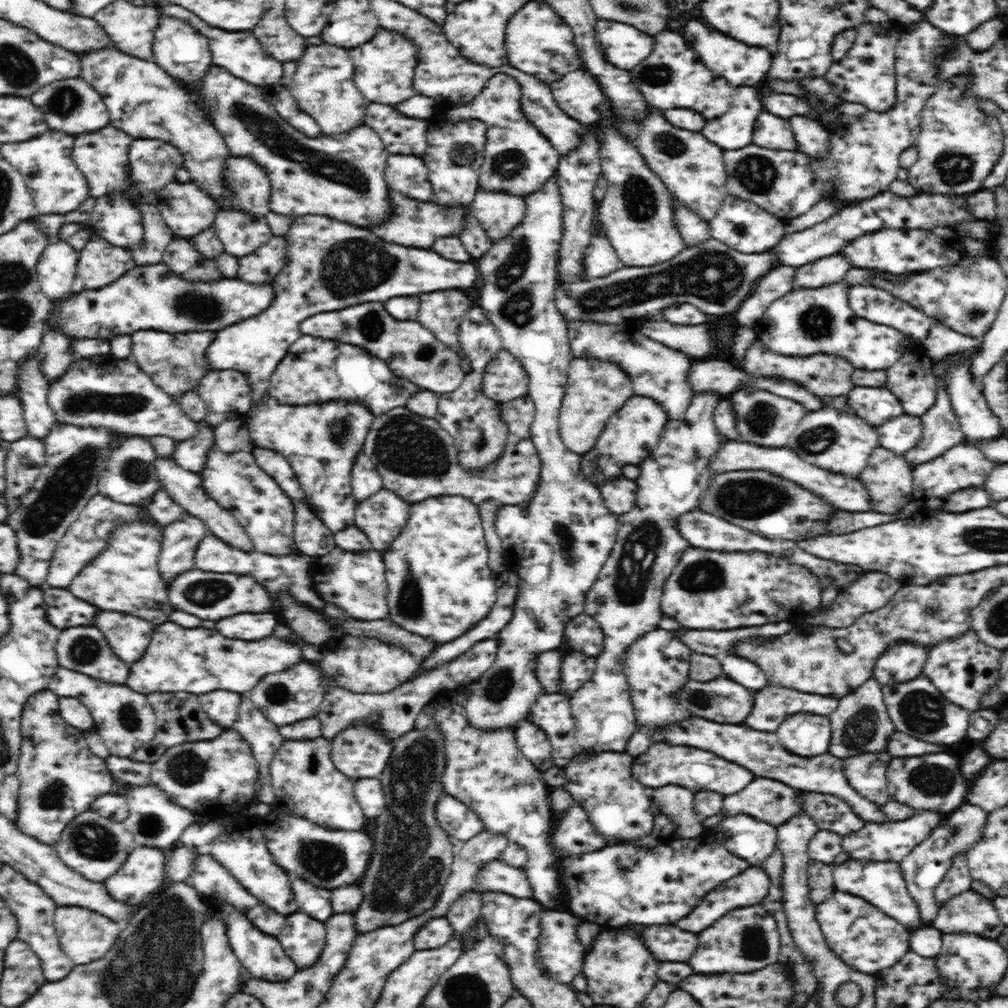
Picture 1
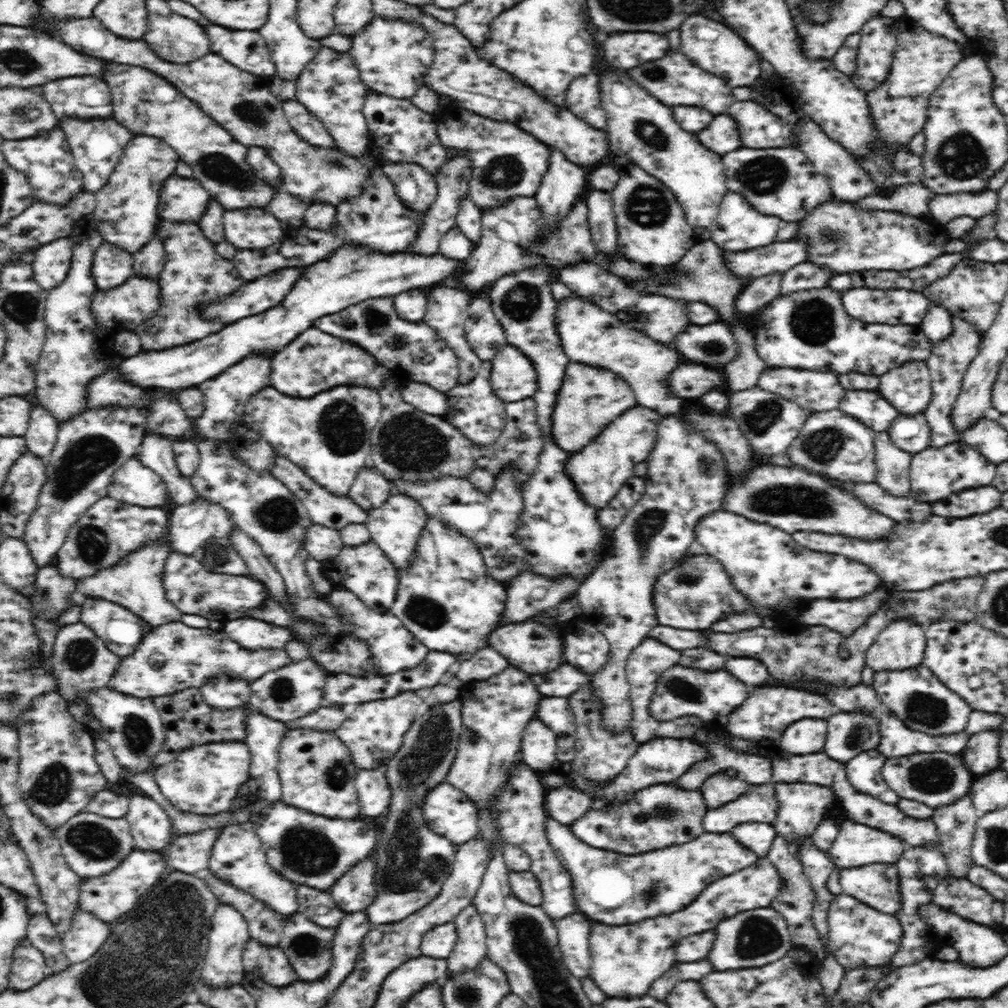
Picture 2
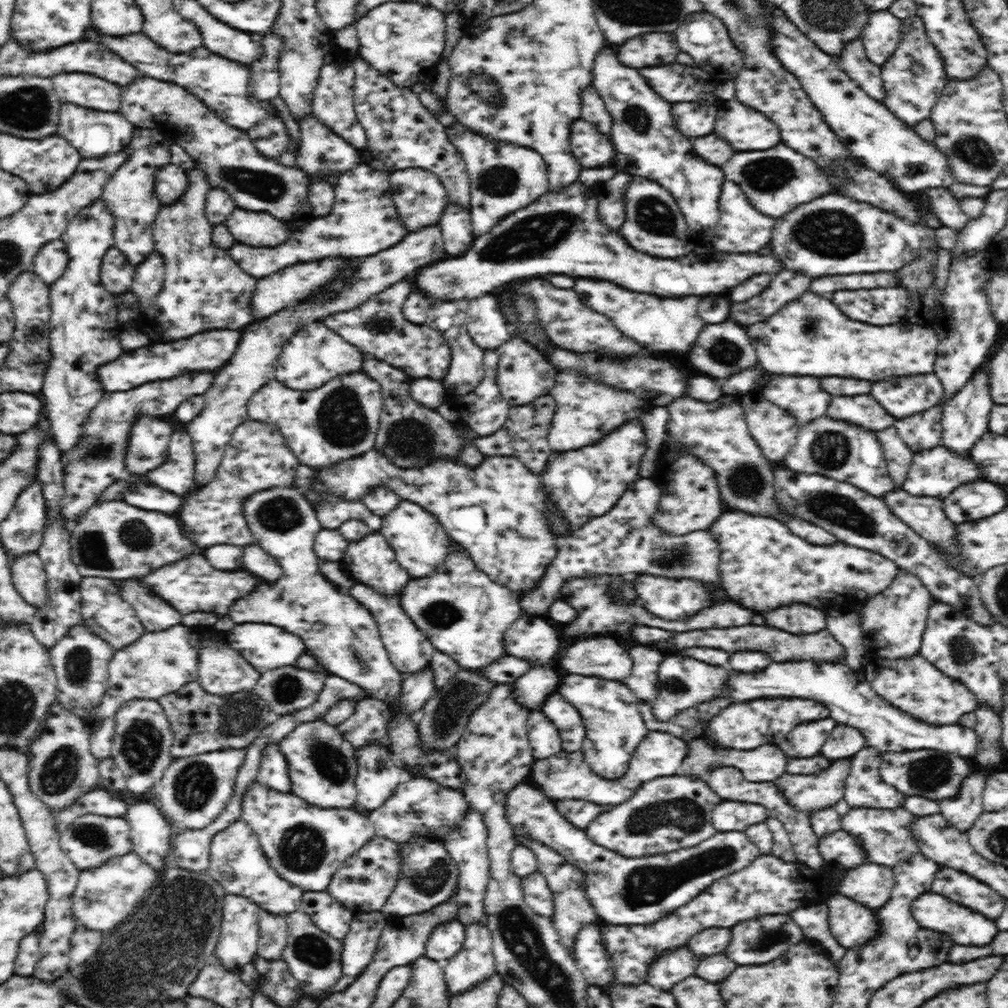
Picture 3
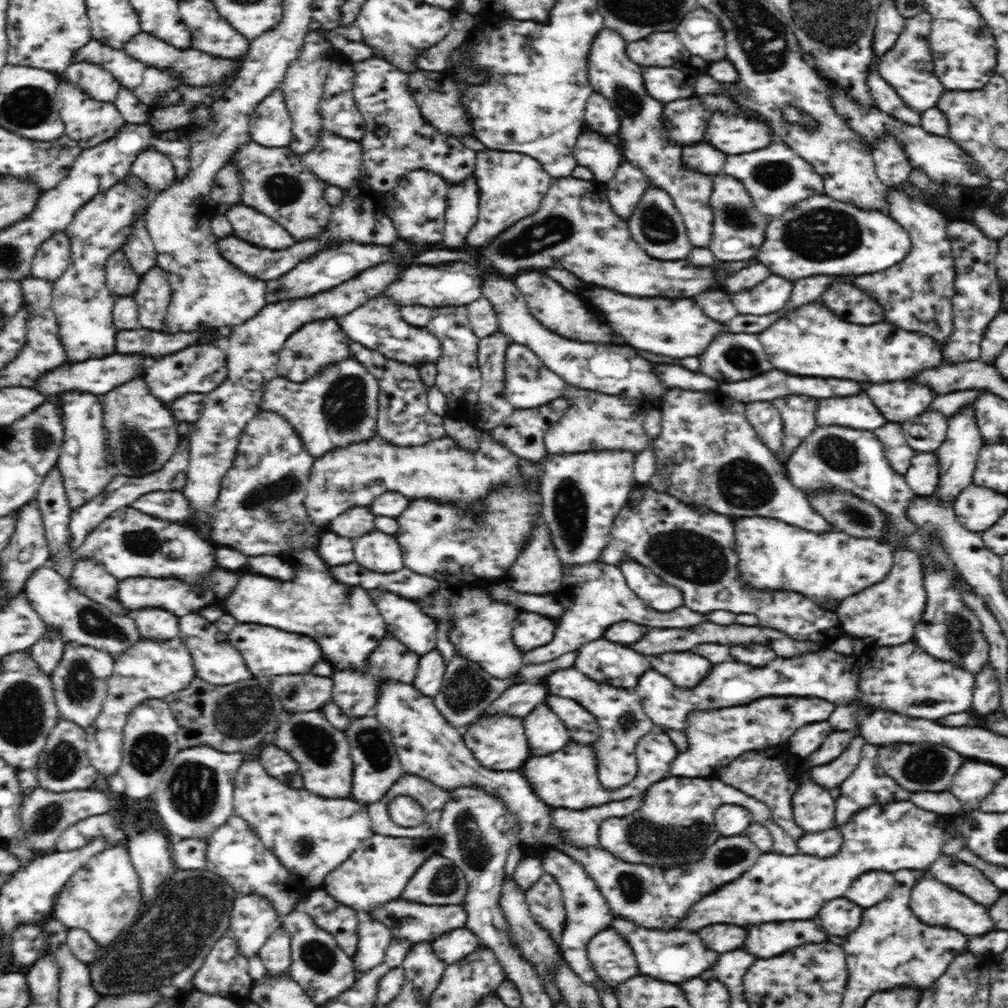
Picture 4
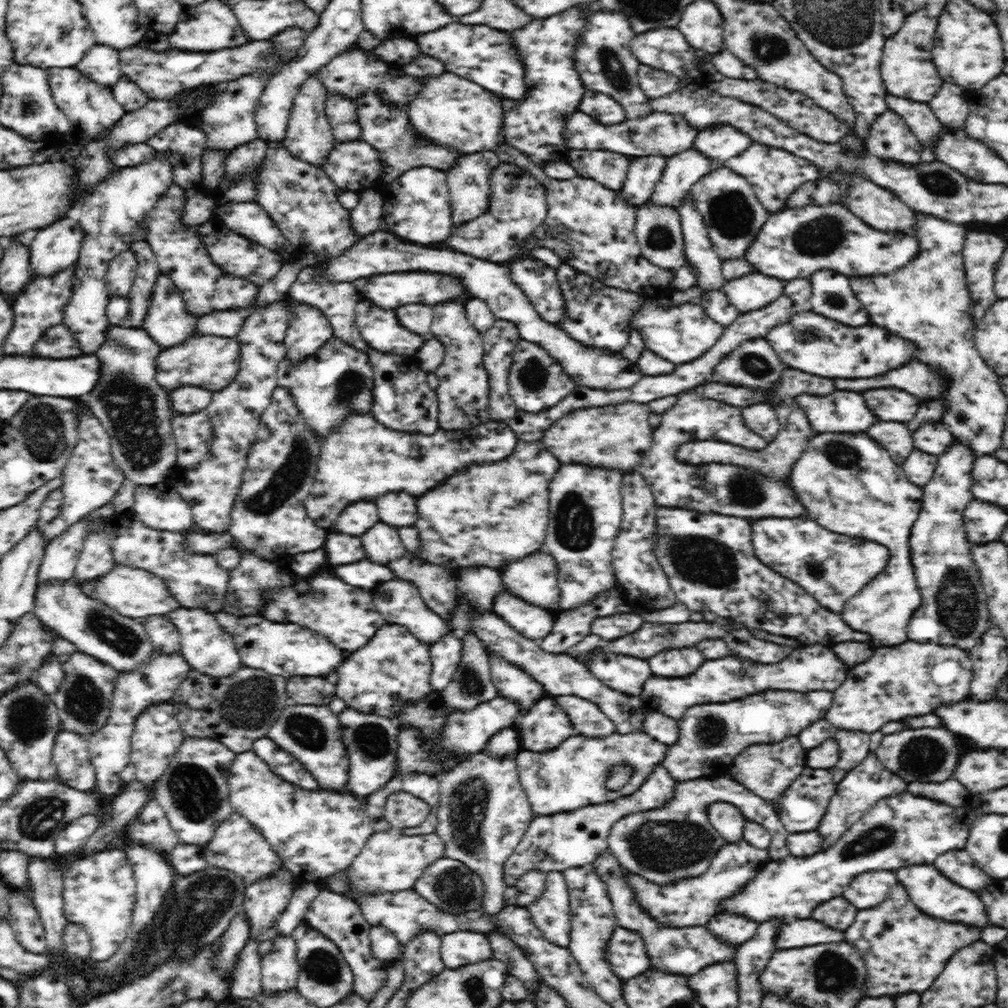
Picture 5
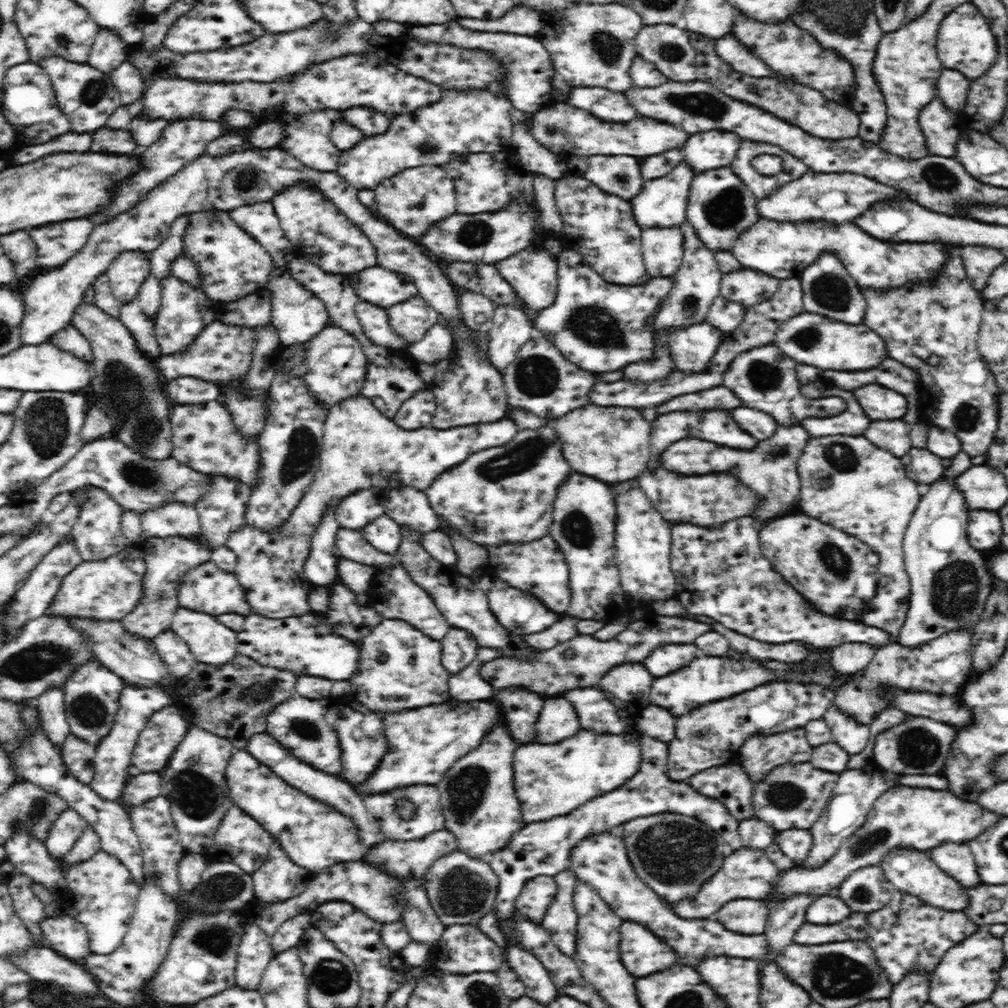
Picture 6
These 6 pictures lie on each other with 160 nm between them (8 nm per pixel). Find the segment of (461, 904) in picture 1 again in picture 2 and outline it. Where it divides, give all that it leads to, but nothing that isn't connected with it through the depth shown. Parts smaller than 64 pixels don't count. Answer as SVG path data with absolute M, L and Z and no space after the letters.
M470 905L454 917L458 940L446 959L447 975L474 970L487 956L485 926L477 909Z

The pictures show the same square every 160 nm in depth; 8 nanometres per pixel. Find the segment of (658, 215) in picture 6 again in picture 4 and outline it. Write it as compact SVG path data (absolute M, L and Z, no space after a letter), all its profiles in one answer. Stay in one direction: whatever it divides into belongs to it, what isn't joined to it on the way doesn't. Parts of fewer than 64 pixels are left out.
M697 142L682 148L684 165L692 171L706 173L706 175L722 174L727 156L726 153L706 142Z

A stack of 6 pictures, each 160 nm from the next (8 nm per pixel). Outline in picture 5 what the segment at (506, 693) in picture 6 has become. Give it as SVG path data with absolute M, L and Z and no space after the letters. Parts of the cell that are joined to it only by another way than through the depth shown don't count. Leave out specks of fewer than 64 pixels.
M487 649L487 655L489 656L491 678L498 689L498 694L518 702L522 714L526 714L528 708L532 704L536 704L538 698L544 696L542 684L490 649Z

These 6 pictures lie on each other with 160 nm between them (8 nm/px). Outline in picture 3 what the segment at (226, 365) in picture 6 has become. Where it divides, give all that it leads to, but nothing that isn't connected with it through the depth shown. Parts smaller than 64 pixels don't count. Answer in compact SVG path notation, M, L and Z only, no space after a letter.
M192 372L192 374L184 374L180 378L174 380L160 380L160 382L146 382L132 388L128 391L108 393L102 396L102 400L93 408L93 411L88 415L88 420L84 424L84 435L78 441L77 447L71 448L69 451L61 453L61 465L63 466L63 483L65 493L63 494L61 505L59 506L59 514L68 522L66 526L73 525L85 512L96 504L96 500L100 498L100 494L114 482L125 480L131 474L124 464L126 452L128 452L128 436L131 434L131 429L134 424L141 418L142 414L146 416L154 416L154 418L162 417L170 414L177 409L177 406L185 401L189 396L204 394L214 380L215 372Z

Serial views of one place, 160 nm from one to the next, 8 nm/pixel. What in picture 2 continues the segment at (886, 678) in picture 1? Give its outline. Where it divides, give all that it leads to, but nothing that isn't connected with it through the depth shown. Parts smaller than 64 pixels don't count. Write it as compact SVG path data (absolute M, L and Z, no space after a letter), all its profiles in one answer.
M909 618L892 620L866 650L866 665L874 672L914 668L923 664L925 648L925 626Z

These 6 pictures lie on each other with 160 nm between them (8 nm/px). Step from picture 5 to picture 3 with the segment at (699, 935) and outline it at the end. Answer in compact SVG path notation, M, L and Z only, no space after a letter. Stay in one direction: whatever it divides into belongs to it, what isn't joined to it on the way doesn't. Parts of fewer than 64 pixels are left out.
M678 948L668 952L650 966L646 974L646 982L660 990L670 991L675 984L692 976L696 966L698 966L698 958L692 956L686 948Z

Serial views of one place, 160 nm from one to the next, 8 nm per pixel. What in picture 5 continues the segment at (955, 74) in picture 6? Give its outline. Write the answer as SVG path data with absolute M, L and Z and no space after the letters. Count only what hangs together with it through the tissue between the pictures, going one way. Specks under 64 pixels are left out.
M944 83L929 102L931 111L948 130L962 127L969 110L964 100L966 89Z

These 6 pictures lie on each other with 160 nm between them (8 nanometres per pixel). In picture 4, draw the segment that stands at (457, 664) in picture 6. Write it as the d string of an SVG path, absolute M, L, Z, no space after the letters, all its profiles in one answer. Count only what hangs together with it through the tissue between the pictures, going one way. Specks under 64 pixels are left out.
M434 648L426 652L419 660L416 676L411 685L424 696L436 696L443 685L446 665L440 650Z

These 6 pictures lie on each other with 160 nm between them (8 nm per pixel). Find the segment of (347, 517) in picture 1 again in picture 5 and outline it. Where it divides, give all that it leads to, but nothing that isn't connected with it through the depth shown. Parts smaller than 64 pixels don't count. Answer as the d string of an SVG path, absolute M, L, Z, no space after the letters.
M332 336L316 354L294 364L284 358L276 373L277 386L287 388L304 425L322 439L356 412L371 412L374 371L368 355Z

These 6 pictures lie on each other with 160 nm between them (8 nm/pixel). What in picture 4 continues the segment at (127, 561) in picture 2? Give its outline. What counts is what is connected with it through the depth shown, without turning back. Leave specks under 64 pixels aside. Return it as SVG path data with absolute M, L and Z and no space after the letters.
M145 608L128 614L135 620L142 637L152 640L170 640L178 637L179 616L160 608Z

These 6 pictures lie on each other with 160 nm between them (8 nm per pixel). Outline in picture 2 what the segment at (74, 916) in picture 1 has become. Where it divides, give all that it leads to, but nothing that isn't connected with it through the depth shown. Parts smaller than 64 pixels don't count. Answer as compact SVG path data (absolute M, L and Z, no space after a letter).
M78 908L61 938L64 956L74 964L88 960L108 940L111 927L112 924Z

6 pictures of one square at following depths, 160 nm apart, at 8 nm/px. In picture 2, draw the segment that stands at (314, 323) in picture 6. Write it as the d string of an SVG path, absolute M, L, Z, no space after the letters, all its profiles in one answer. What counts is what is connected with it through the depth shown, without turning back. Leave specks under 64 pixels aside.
M308 328L272 358L269 386L286 396L312 398L338 386L365 386L379 390L391 375L391 370L366 350L346 340L326 336L326 332L320 332L318 328Z

